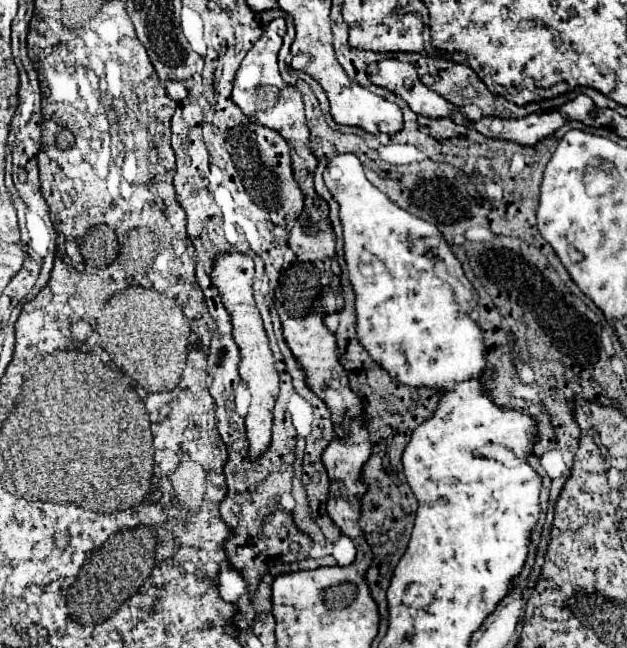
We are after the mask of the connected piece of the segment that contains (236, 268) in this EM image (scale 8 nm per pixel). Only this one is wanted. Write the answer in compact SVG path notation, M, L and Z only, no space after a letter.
M220 252L212 262L210 278L214 288L218 290L224 308L232 318L232 336L240 348L238 374L252 392L252 404L246 414L246 438L248 438L248 458L254 462L266 454L272 442L272 408L278 396L278 372L274 368L274 356L268 346L268 336L264 332L260 312L252 298L254 262L248 254L242 252Z

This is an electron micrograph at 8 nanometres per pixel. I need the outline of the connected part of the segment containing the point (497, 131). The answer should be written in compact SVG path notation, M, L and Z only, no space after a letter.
M546 112L546 114L532 114L520 120L504 120L504 118L482 118L478 122L464 122L478 130L480 134L488 138L502 138L512 140L522 146L534 146L542 138L554 134L562 124L564 116L558 112Z

